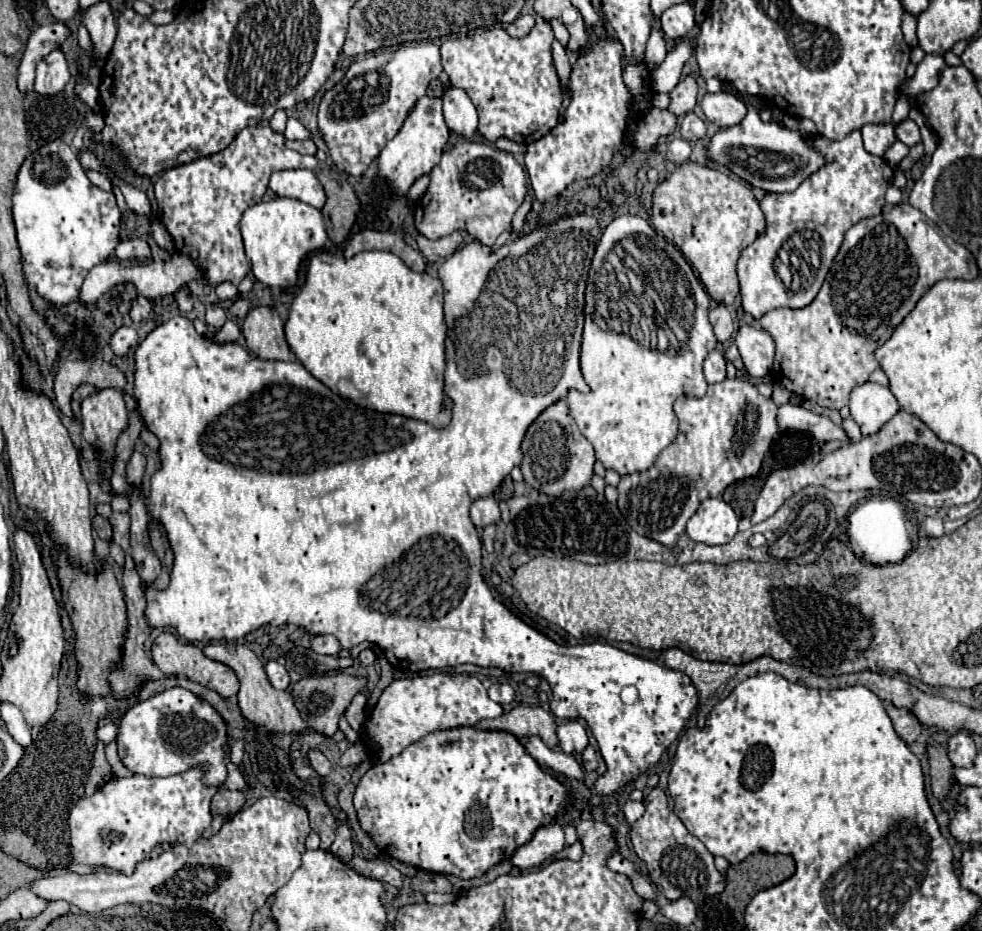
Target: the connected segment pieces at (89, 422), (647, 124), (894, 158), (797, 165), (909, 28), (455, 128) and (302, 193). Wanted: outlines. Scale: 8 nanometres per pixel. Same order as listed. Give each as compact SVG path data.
M111 387L101 389L81 403L81 413L85 441L99 449L103 461L113 465L117 439L129 425L129 411L123 395Z
M653 107L643 119L637 123L633 147L639 151L649 151L659 137L671 135L677 127L677 117L671 111L663 111Z
M895 141L895 143L889 147L889 151L885 153L885 159L887 159L887 163L889 163L891 167L895 167L907 153L909 153L909 147L907 147L905 143L901 143L901 141Z
M749 111L741 123L717 131L709 141L707 157L769 193L795 191L811 173L825 165L825 159L805 143L799 131L791 131L779 123L763 123L757 111Z
M909 13L903 15L903 35L909 47L917 47L917 35L915 35L915 27L917 27L917 19Z
M445 73L439 75L445 95L443 95L443 115L449 129L461 137L471 137L477 131L477 109L467 97L467 93L459 87L453 87L449 83L449 77Z
M287 169L287 171L275 171L271 175L269 187L279 197L289 197L303 201L315 209L321 209L325 205L325 193L311 169Z

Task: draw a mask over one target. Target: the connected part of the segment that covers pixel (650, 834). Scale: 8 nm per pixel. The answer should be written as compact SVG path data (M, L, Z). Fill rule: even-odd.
M661 787L651 789L651 793L643 799L645 813L631 825L631 843L641 861L645 861L649 877L657 885L657 889L669 899L675 901L679 897L689 897L695 903L701 903L705 897L713 897L725 889L723 875L713 865L713 855L707 847L693 837L681 819L669 809L667 797Z

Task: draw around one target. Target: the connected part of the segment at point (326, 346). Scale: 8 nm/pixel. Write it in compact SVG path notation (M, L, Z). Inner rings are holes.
M361 251L357 255L353 255L351 259L337 259L331 253L315 253L309 259L309 267L307 267L307 279L305 285L301 289L301 293L293 299L293 305L289 309L289 319L285 323L285 335L287 335L287 343L293 349L293 353L297 355L297 359L303 363L303 367L317 377L321 383L325 383L331 391L341 393L343 397L349 397L349 393L353 395L353 403L357 403L359 407L365 409L375 409L381 413L393 413L393 415L405 415L417 421L425 421L433 427L445 427L449 425L451 419L451 403L449 397L445 395L445 383L443 383L443 375L445 375L445 313L443 313L443 285L437 277L431 277L429 273L415 273L409 267L405 267L405 263L401 263L401 259L397 259L397 255L387 253L387 251Z

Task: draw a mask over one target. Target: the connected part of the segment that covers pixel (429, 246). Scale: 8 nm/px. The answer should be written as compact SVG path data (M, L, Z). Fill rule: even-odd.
M459 231L445 235L441 239L427 239L423 235L417 237L419 251L427 257L427 261L433 261L433 263L445 261L449 255L453 255L461 247L461 243L463 243L463 237Z

